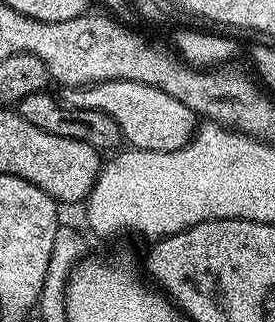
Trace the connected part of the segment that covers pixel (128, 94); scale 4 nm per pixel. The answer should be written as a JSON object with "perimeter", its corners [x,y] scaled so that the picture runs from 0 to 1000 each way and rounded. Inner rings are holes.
{"perimeter":[[[469,245],[349,252],[342,264],[276,264],[225,280],[222,311],[255,339],[367,345],[425,382],[447,438],[473,460],[527,469],[658,469],[695,441],[716,398],[716,354],[658,307],[600,295],[585,270],[542,258],[484,258]]]}

